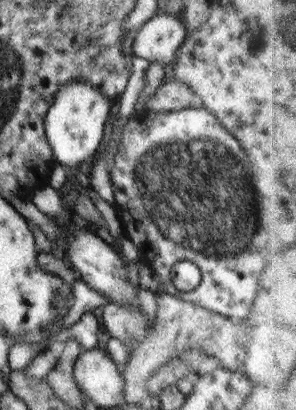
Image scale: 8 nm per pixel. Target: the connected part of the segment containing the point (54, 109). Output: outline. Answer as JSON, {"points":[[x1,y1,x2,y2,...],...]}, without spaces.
{"points":[[74,80,59,88,44,117,44,134,53,151,53,159,65,169,76,168,99,153,104,127,109,117,109,99,88,81]]}

